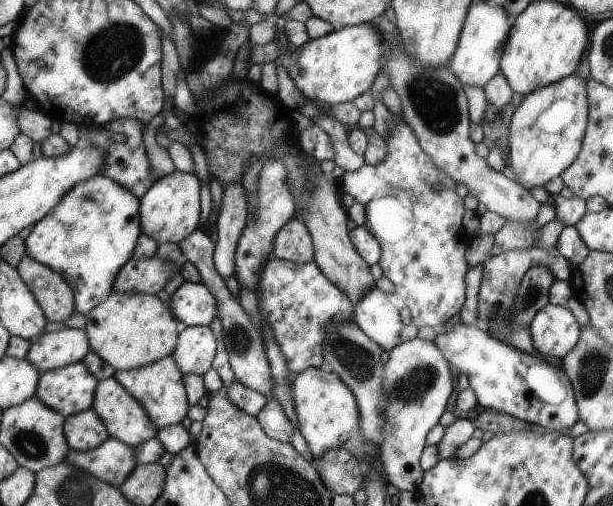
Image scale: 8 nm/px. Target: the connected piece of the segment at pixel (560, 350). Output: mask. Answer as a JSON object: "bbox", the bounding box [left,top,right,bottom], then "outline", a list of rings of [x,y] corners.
{"bbox":[528,302,581,359],"outline":[[[548,302],[534,314],[528,331],[534,351],[544,357],[562,359],[577,345],[581,327],[568,308]]]}

